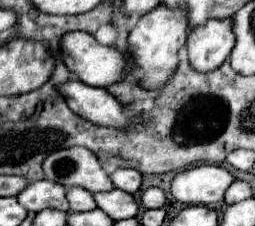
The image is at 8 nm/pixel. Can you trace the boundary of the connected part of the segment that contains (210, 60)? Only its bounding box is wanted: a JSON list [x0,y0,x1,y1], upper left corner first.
[188,19,234,73]

